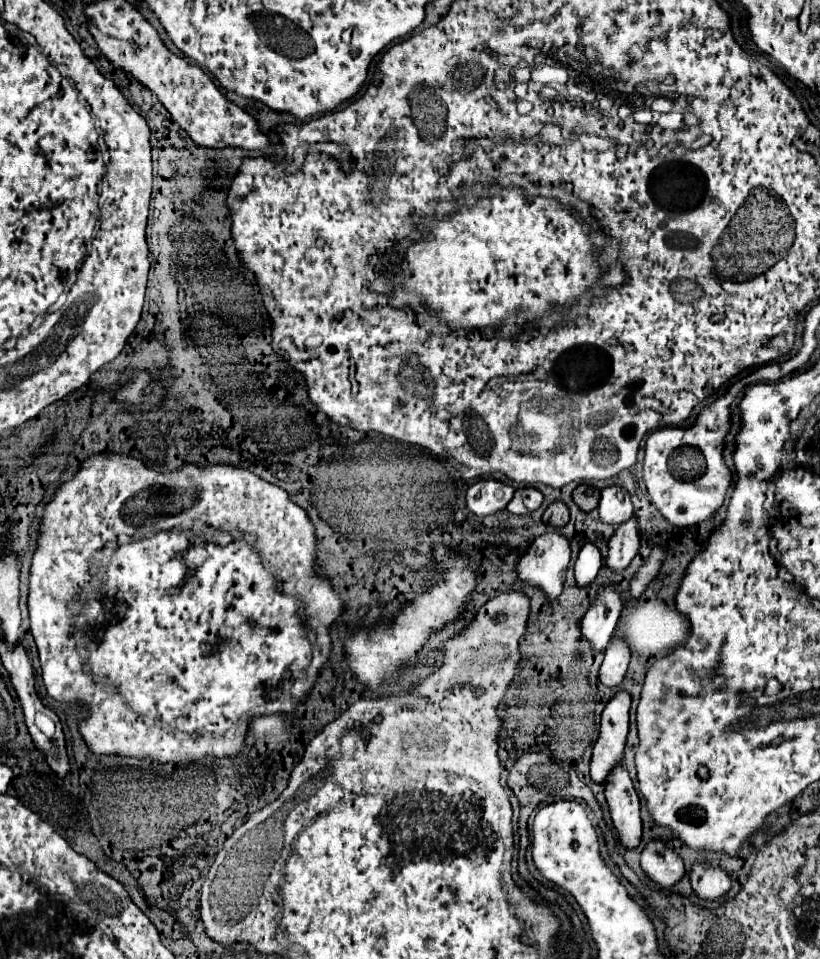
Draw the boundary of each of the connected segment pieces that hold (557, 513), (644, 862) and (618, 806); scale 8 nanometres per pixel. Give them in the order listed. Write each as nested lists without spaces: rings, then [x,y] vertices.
[[[553,502],[553,504],[545,510],[543,518],[545,518],[543,522],[545,522],[547,526],[563,528],[563,526],[569,522],[569,510],[567,510],[567,506],[565,506],[563,502]]]
[[[659,840],[649,842],[641,852],[641,868],[649,880],[663,888],[675,886],[685,876],[683,860],[673,850],[667,850]]]
[[[615,768],[605,788],[605,798],[619,842],[627,850],[635,850],[641,842],[641,816],[639,796],[625,768]]]

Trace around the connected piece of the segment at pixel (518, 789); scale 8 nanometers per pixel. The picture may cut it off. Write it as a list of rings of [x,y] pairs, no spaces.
[[[525,752],[509,770],[507,776],[507,786],[513,790],[513,794],[519,800],[519,834],[523,844],[527,842],[527,820],[531,816],[531,812],[541,804],[541,802],[549,802],[549,800],[563,800],[563,798],[579,798],[585,800],[587,806],[591,808],[591,802],[595,802],[593,792],[587,788],[587,784],[583,784],[577,774],[573,772],[573,768],[567,770],[565,764],[557,764],[553,762],[549,756],[545,754],[537,754],[537,752]]]

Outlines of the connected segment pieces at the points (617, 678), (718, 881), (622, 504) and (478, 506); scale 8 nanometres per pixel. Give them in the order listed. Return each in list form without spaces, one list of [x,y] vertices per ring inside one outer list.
[[[615,640],[607,646],[607,652],[605,652],[605,660],[601,664],[601,670],[599,670],[599,680],[603,686],[607,688],[617,688],[625,674],[627,674],[627,666],[629,666],[629,648],[627,644],[623,644],[621,640]]]
[[[693,864],[691,886],[701,900],[723,900],[731,890],[731,878],[717,866]]]
[[[611,486],[601,492],[597,510],[599,510],[601,522],[613,528],[625,524],[633,516],[633,504],[629,500],[629,494],[625,488],[619,488],[619,486]]]
[[[493,478],[479,480],[467,490],[467,508],[477,516],[489,516],[499,510],[505,510],[505,506],[513,498],[513,488],[497,482]]]

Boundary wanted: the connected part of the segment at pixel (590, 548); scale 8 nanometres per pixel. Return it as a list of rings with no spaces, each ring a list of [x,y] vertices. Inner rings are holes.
[[[585,544],[575,562],[575,580],[579,588],[589,588],[595,582],[595,576],[603,564],[601,552],[593,544]]]

